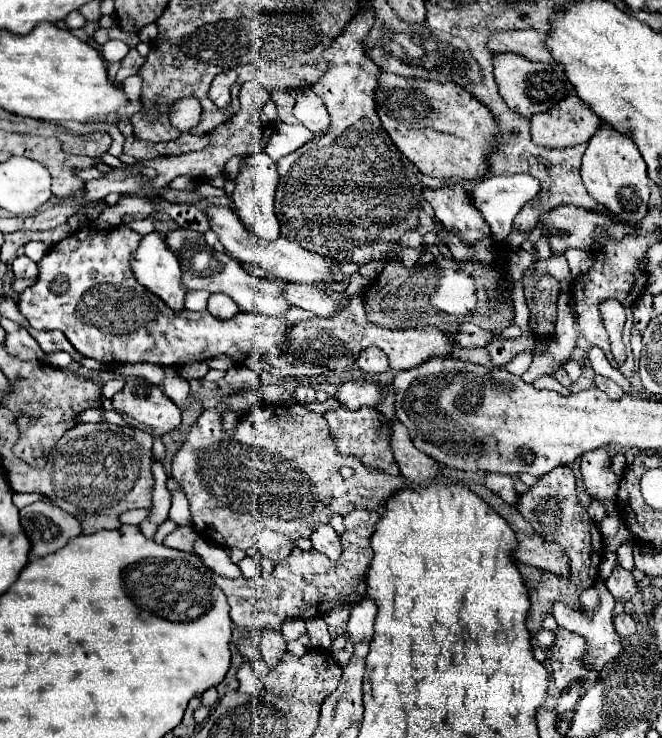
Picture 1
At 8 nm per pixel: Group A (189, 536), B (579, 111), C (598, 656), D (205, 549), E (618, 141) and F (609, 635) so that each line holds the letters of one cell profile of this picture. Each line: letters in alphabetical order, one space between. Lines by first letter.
A
B
C F
D
E

